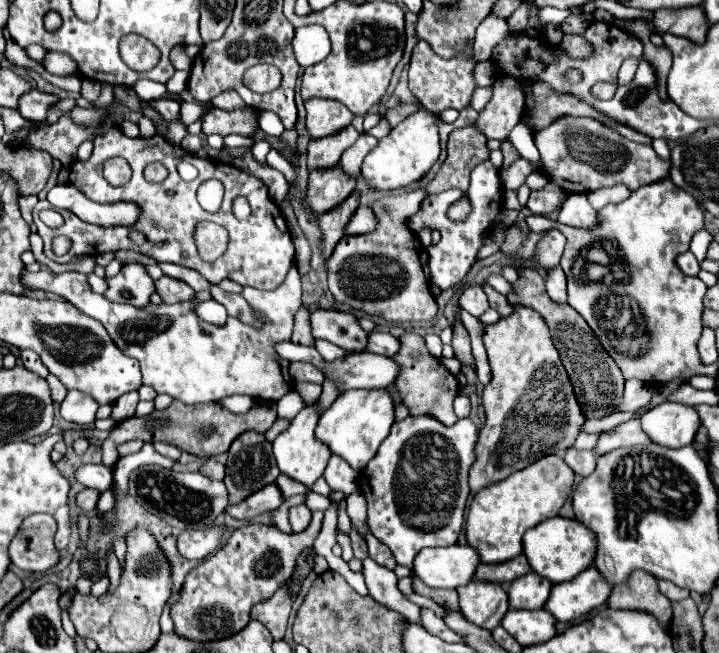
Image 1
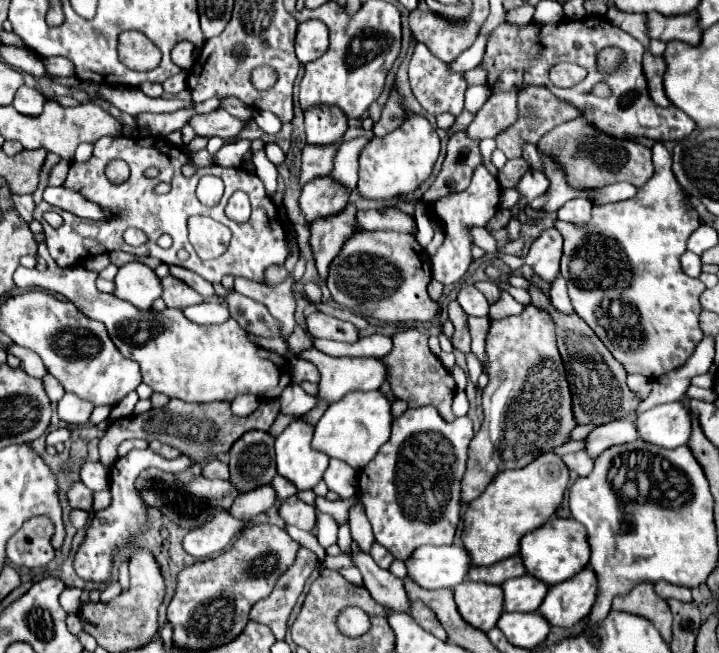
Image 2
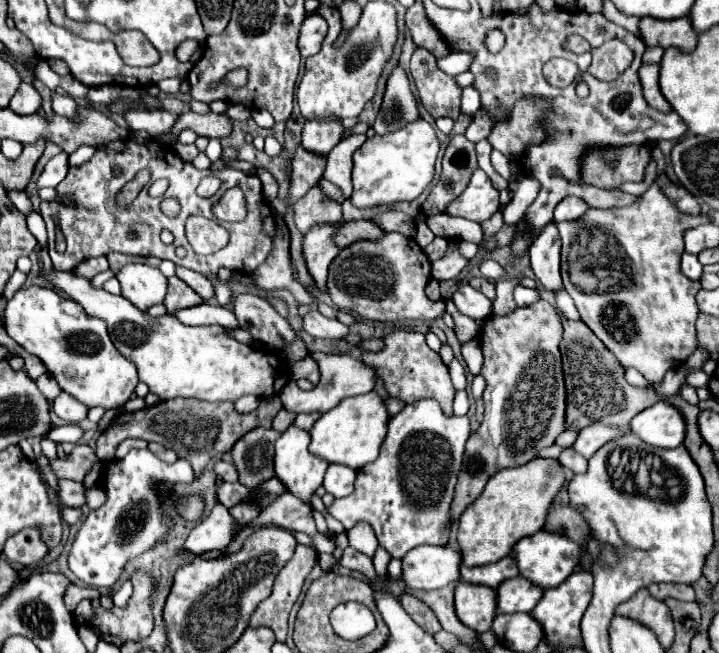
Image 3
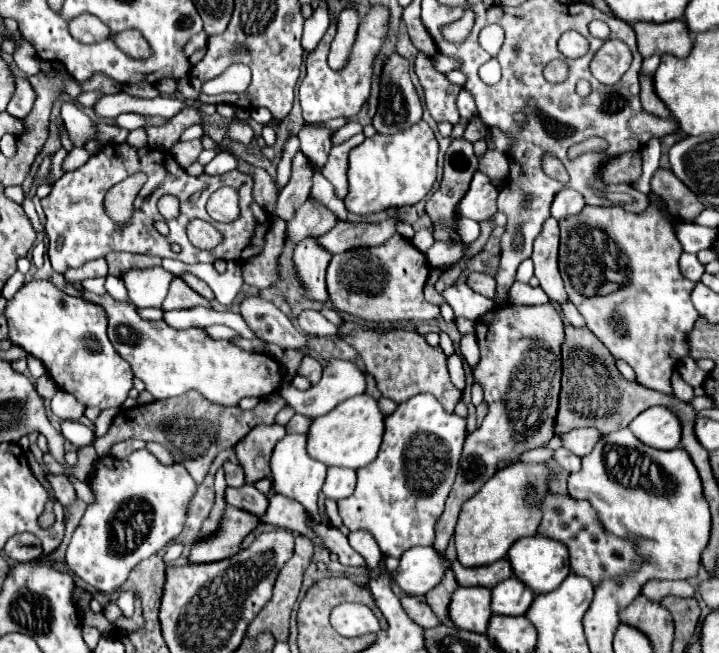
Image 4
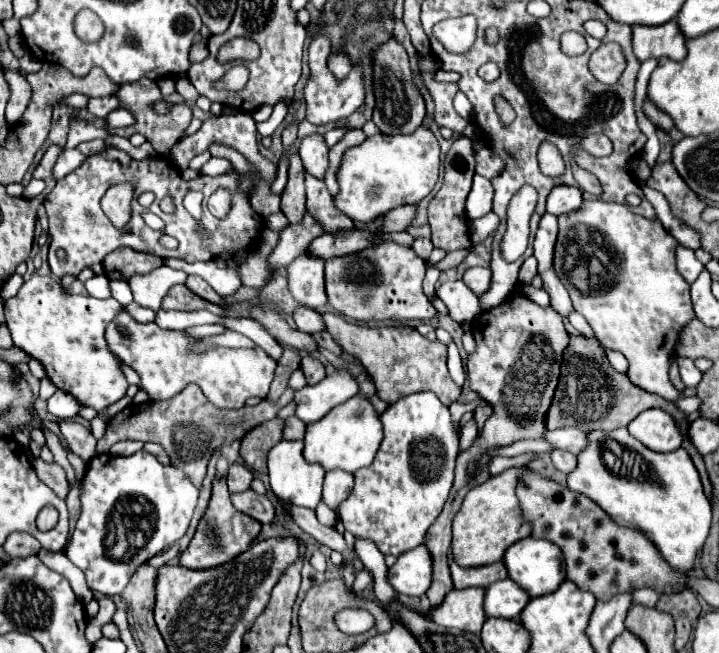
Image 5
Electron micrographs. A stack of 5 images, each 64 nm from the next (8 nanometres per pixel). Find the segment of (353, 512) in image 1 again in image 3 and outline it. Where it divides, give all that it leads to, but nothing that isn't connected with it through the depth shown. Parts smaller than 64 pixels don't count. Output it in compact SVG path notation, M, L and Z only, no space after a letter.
M358 522L356 526L352 526L348 530L348 542L352 548L360 550L362 554L366 556L374 556L376 548L378 548L378 540L376 540L376 534L372 532L372 528L366 524L366 522Z

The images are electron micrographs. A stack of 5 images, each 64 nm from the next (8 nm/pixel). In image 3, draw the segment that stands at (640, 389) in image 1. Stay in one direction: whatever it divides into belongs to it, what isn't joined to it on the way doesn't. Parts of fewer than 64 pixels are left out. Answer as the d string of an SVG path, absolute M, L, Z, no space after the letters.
M626 368L626 380L632 384L632 386L638 386L638 388L648 388L650 384L646 382L646 378L640 374L640 372L636 372L634 368Z

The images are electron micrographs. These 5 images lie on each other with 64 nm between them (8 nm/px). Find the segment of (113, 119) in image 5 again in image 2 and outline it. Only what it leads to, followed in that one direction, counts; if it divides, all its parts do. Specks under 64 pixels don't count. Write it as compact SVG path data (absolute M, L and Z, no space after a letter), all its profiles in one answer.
M206 100L202 104L194 102L190 108L184 108L184 110L178 110L178 112L141 113L140 116L136 116L136 120L138 120L138 126L148 127L152 136L164 138L172 130L182 130L190 122L192 116L208 114L208 112L212 112L216 108L220 108L220 100Z

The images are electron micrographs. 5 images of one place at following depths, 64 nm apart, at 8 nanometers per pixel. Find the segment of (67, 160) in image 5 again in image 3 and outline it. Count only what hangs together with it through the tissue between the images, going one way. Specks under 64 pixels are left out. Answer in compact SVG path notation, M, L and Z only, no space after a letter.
M80 146L80 148L70 156L70 166L80 166L80 164L88 162L88 160L92 158L94 150L96 150L96 148L92 148L92 146Z

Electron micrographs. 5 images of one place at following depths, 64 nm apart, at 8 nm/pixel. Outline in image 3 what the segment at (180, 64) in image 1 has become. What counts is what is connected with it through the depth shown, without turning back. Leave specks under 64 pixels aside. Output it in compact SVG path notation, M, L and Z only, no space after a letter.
M189 40L186 43L182 42L176 49L175 54L179 61L188 62L192 54L200 49L200 44L195 40Z

